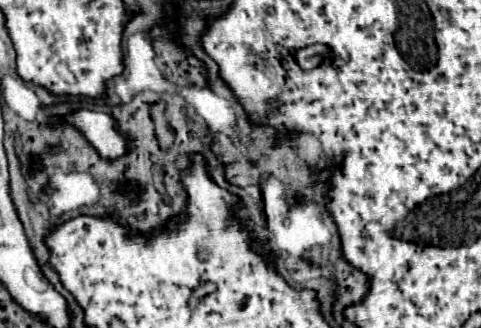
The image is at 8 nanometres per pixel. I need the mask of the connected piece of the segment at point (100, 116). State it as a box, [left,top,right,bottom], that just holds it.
[66,110,128,158]

